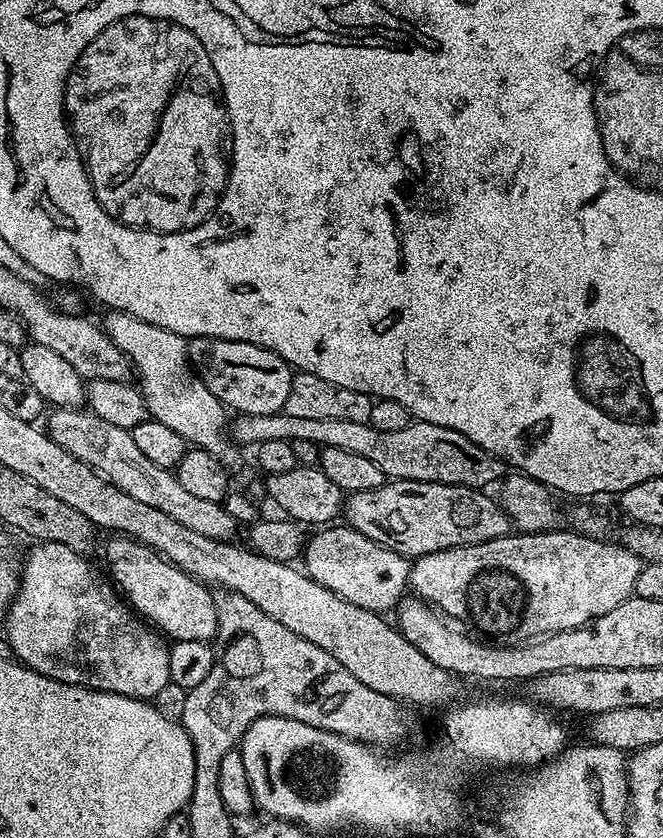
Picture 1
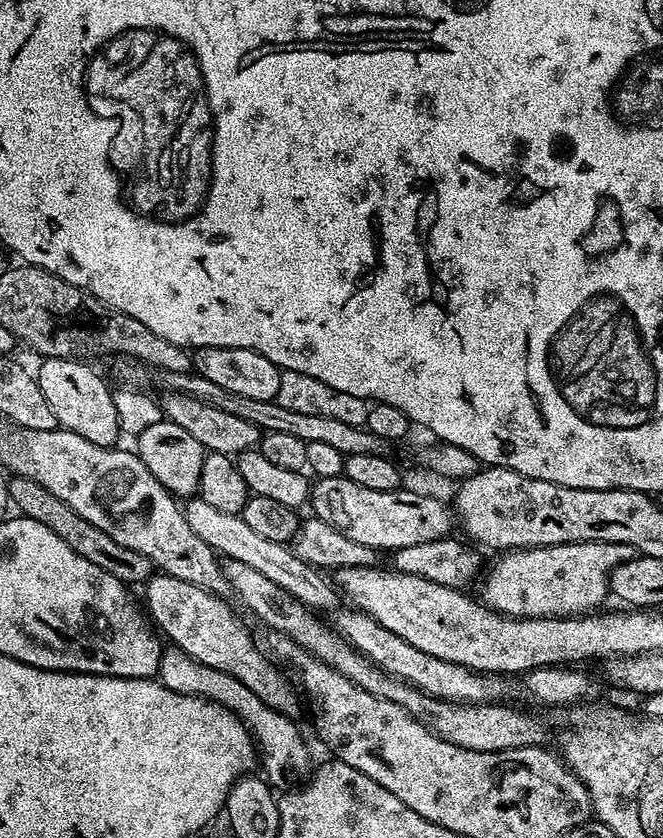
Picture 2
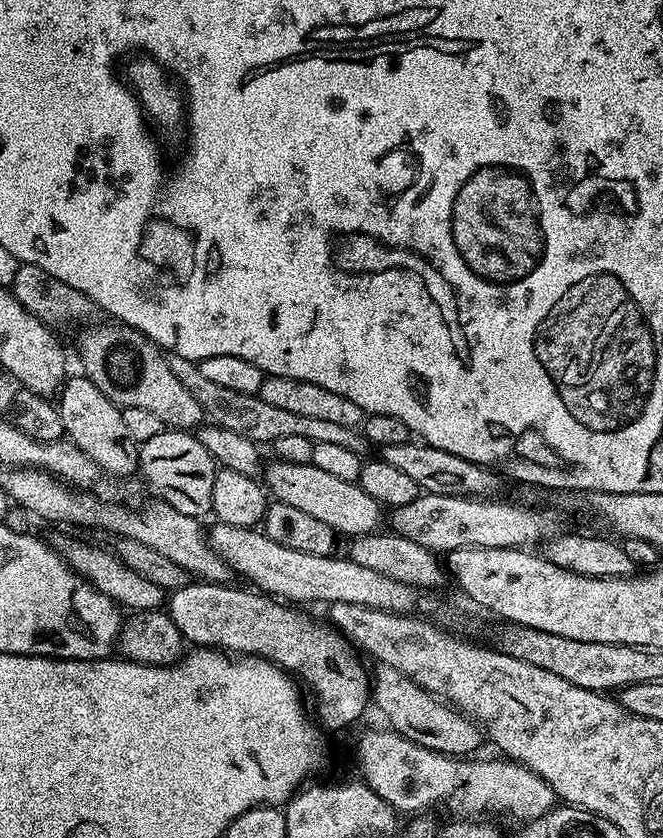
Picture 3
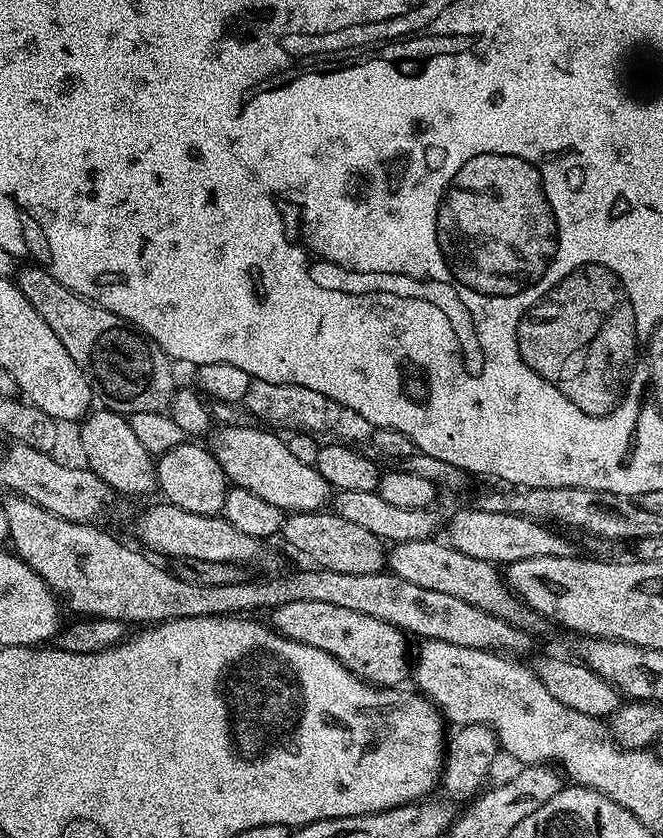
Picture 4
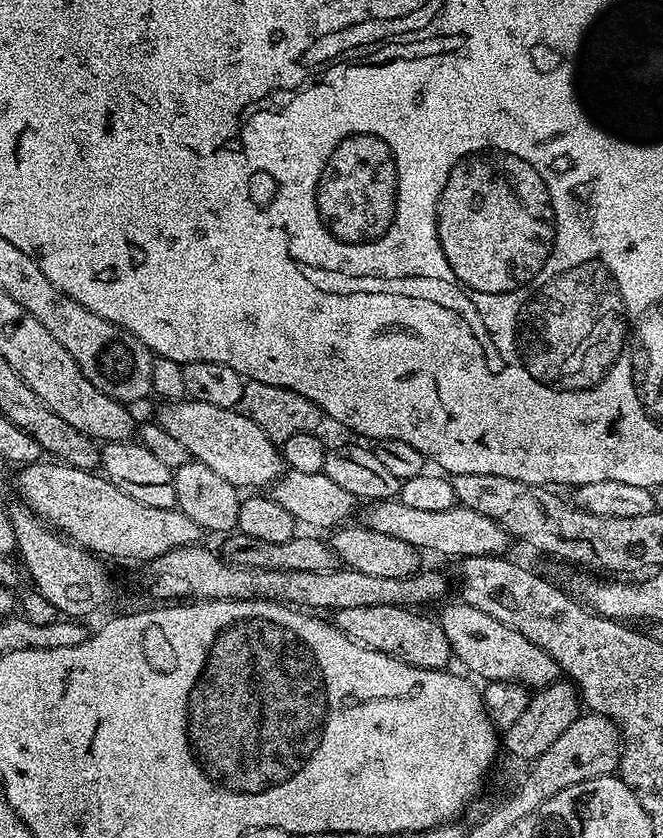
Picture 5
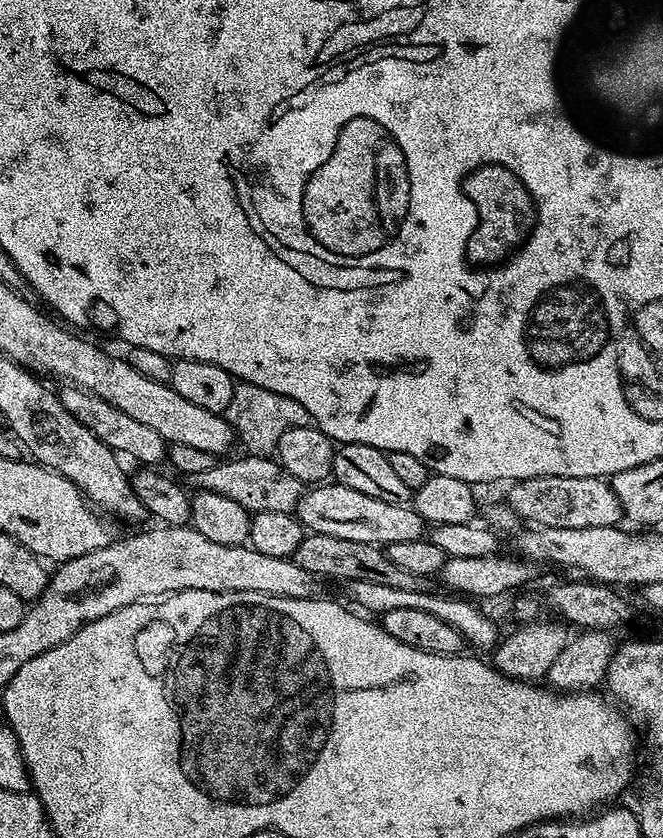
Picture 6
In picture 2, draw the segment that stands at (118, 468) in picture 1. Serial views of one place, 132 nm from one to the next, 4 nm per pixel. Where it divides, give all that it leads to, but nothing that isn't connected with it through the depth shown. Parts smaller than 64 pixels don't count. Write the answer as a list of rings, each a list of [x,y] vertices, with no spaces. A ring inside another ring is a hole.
[[[192,498],[183,505],[186,522],[190,522],[190,530],[206,542],[221,557],[246,562],[246,566],[254,566],[261,574],[266,574],[270,582],[282,586],[286,594],[298,598],[306,607],[323,612],[330,608],[336,608],[342,604],[342,597],[335,587],[330,583],[321,569],[310,566],[310,562],[302,562],[298,554],[289,545],[270,542],[262,538],[262,534],[257,534],[251,526],[246,526],[246,522],[239,514],[226,514],[222,510],[217,510],[214,506],[209,506],[205,500]]]

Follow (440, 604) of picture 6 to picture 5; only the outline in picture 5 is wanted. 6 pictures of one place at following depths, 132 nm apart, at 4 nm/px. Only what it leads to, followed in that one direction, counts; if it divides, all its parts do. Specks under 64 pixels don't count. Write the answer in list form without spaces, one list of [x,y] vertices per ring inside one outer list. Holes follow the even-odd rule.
[[[445,603],[445,608],[438,613],[438,619],[446,638],[450,638],[452,643],[453,657],[457,661],[461,660],[473,672],[473,677],[481,676],[484,682],[514,680],[529,690],[545,688],[547,684],[561,679],[558,662],[554,662],[554,658],[550,658],[542,646],[534,646],[530,638],[518,634],[518,630],[510,630],[510,626],[498,622],[498,618],[490,618],[490,614],[478,610],[476,606],[455,603]]]

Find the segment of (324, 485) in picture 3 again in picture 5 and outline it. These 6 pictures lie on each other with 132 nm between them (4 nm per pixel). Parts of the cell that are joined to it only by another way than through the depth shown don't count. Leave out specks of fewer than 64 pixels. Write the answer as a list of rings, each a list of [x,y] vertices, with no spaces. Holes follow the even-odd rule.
[[[174,400],[159,405],[160,416],[158,423],[164,427],[166,434],[171,434],[182,446],[186,446],[189,457],[214,470],[214,474],[226,478],[237,490],[262,490],[271,486],[282,475],[282,452],[276,443],[263,432],[250,418],[236,408],[223,408],[222,406],[210,406],[210,402],[198,402],[197,400]]]

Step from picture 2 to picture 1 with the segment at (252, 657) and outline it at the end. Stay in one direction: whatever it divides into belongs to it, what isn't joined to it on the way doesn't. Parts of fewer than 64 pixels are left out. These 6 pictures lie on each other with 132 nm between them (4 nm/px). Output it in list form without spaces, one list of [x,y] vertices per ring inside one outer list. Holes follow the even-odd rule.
[[[123,534],[112,538],[105,546],[104,556],[112,567],[111,583],[122,593],[132,611],[153,629],[159,630],[165,637],[172,636],[173,641],[208,642],[216,636],[216,611],[209,585],[186,574],[181,568],[175,568],[153,548],[147,548]]]

